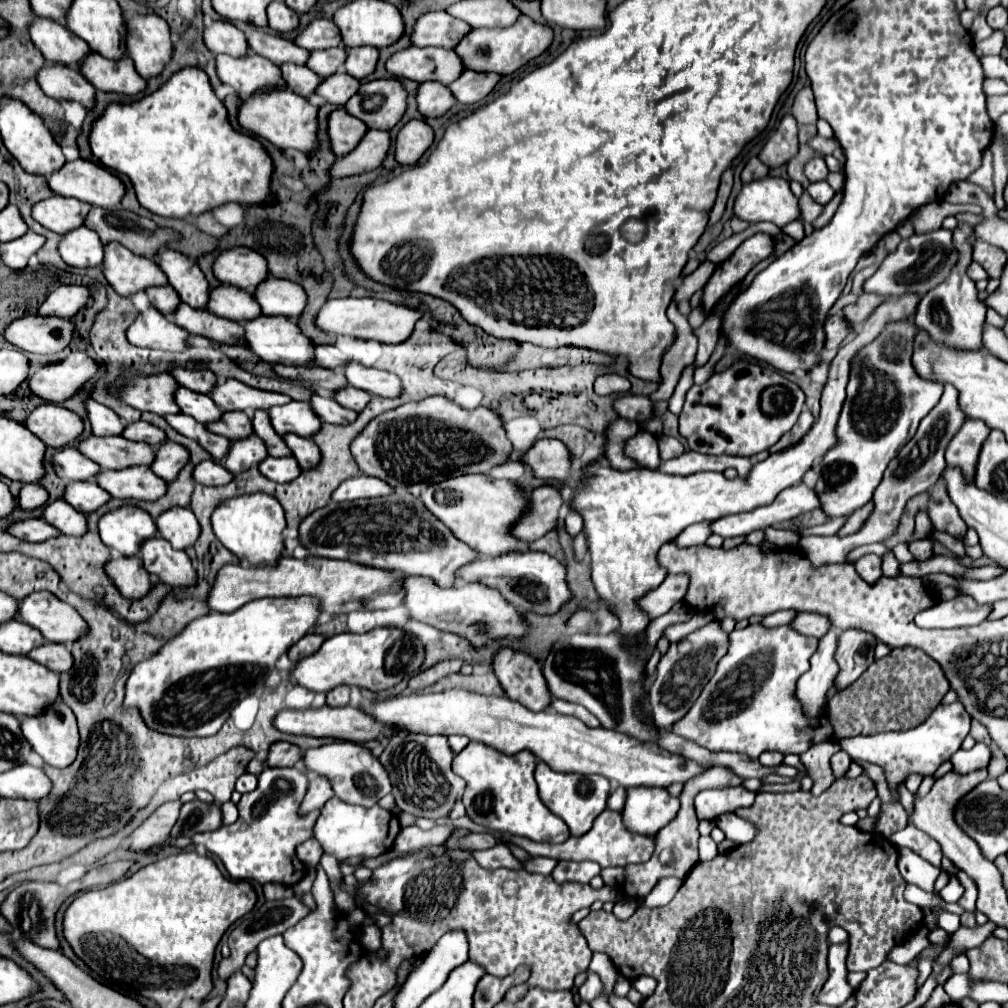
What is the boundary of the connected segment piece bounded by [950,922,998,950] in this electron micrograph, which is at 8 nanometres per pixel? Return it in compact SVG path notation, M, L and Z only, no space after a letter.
M986 922L984 926L976 926L976 928L966 928L962 926L954 938L952 938L952 944L950 948L964 948L964 950L970 950L974 946L980 946L988 936L992 936L992 932L996 930L998 924L992 924L992 922Z

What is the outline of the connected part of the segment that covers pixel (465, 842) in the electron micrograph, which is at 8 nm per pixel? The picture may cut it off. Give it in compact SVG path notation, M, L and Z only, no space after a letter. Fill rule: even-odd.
M470 832L462 838L448 838L446 840L446 848L464 848L466 852L474 852L474 850L486 850L486 848L492 848L496 846L496 836L490 834L490 832Z

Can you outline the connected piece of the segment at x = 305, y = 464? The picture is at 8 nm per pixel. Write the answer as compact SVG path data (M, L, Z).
M284 436L288 448L294 452L294 458L298 460L302 470L308 468L316 468L316 464L320 462L320 448L316 448L316 444L312 444L312 438L302 438L302 436Z

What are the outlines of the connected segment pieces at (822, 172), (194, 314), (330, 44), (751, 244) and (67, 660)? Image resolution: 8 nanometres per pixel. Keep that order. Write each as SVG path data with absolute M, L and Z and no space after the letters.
M822 158L810 160L810 162L806 164L804 172L806 172L806 178L808 178L810 182L820 182L820 180L826 180L826 176L828 176L828 168L826 168L826 162L824 162Z
M180 304L176 312L176 324L188 330L190 334L198 334L210 338L218 344L246 344L244 330L238 322L220 318L206 310L190 308L188 304Z
M318 18L308 28L304 28L300 32L300 36L296 38L296 44L300 48L306 48L308 52L324 50L324 48L336 48L342 44L342 36L340 36L340 30L336 28L336 24L332 20Z
M758 232L750 236L746 242L742 242L736 252L728 258L728 262L722 262L716 266L712 278L704 286L702 296L702 308L704 312L710 312L730 290L736 286L744 276L762 260L770 258L774 254L774 238L766 232Z
M44 644L40 648L34 648L28 656L58 674L72 668L72 652L64 644Z

